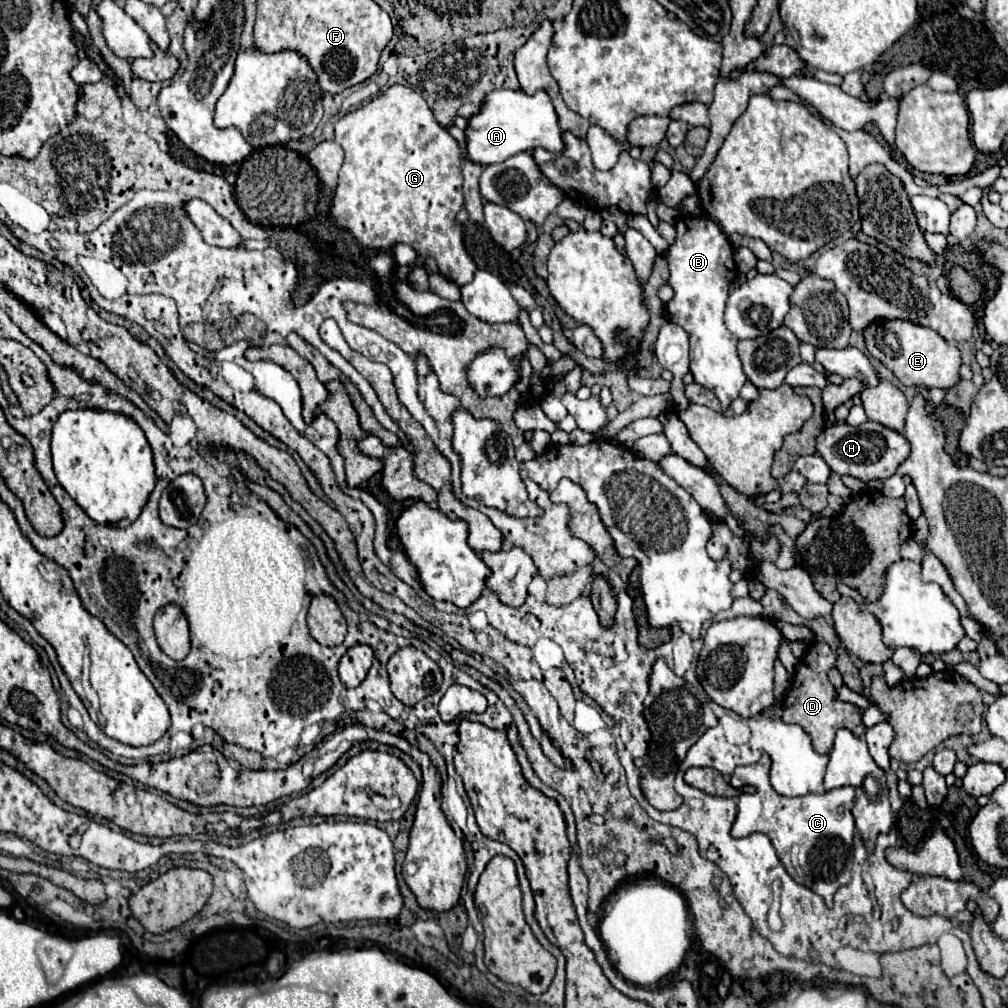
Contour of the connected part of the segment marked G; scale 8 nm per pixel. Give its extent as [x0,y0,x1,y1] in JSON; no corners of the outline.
[332,85,476,285]

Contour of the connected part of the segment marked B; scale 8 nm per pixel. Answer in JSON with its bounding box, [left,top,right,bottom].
[666,217,748,413]

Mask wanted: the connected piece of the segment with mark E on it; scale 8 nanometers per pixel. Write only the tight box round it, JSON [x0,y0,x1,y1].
[864,321,960,391]

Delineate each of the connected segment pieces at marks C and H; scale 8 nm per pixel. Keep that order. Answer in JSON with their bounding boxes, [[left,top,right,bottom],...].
[[730,755,854,907],[818,421,910,483]]

